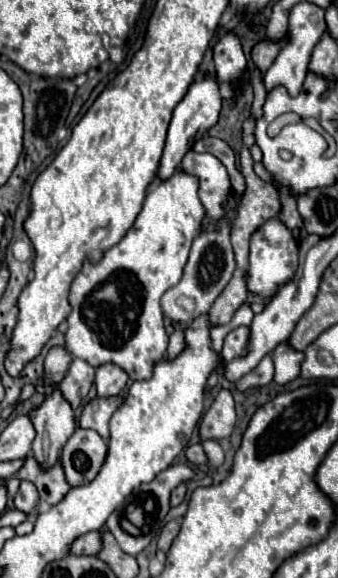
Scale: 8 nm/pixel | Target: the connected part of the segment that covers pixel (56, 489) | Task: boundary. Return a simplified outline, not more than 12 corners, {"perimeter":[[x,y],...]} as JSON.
{"perimeter":[[33,455],[17,477],[37,487],[41,501],[57,505],[71,489],[61,463],[41,469]]}

